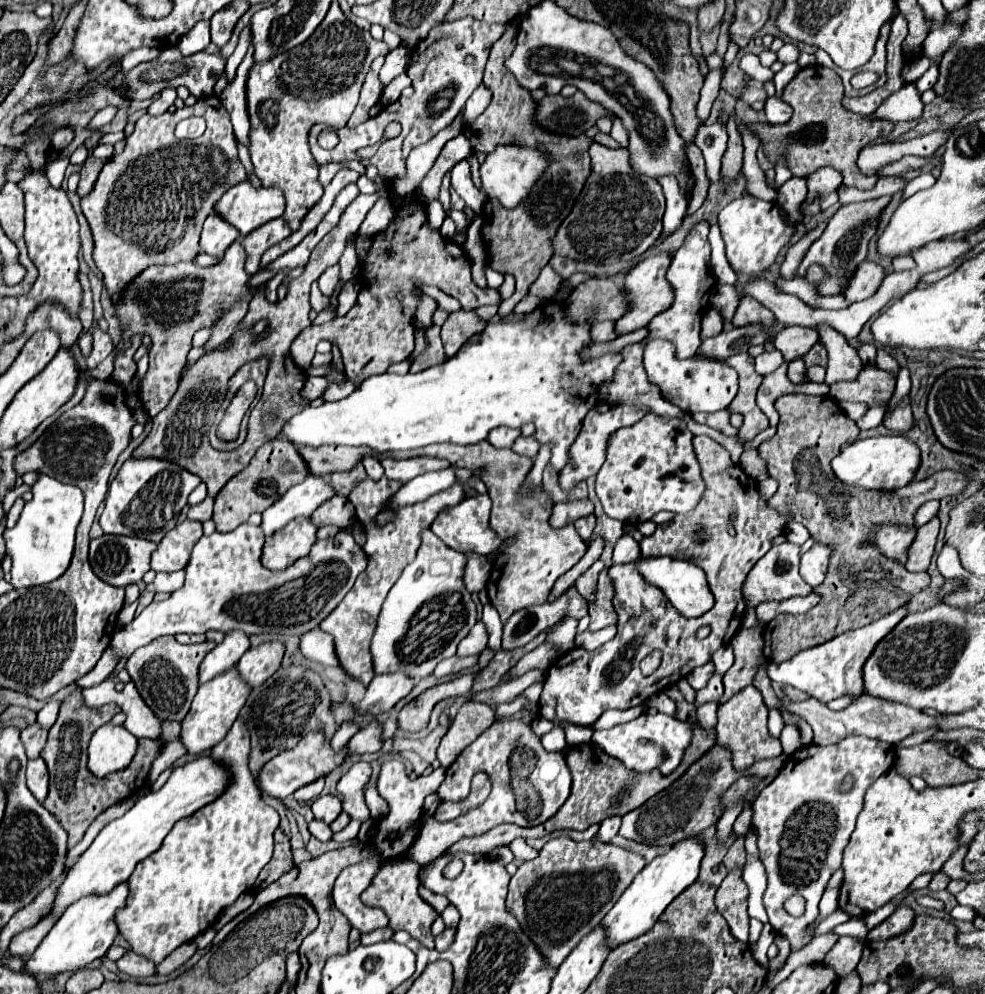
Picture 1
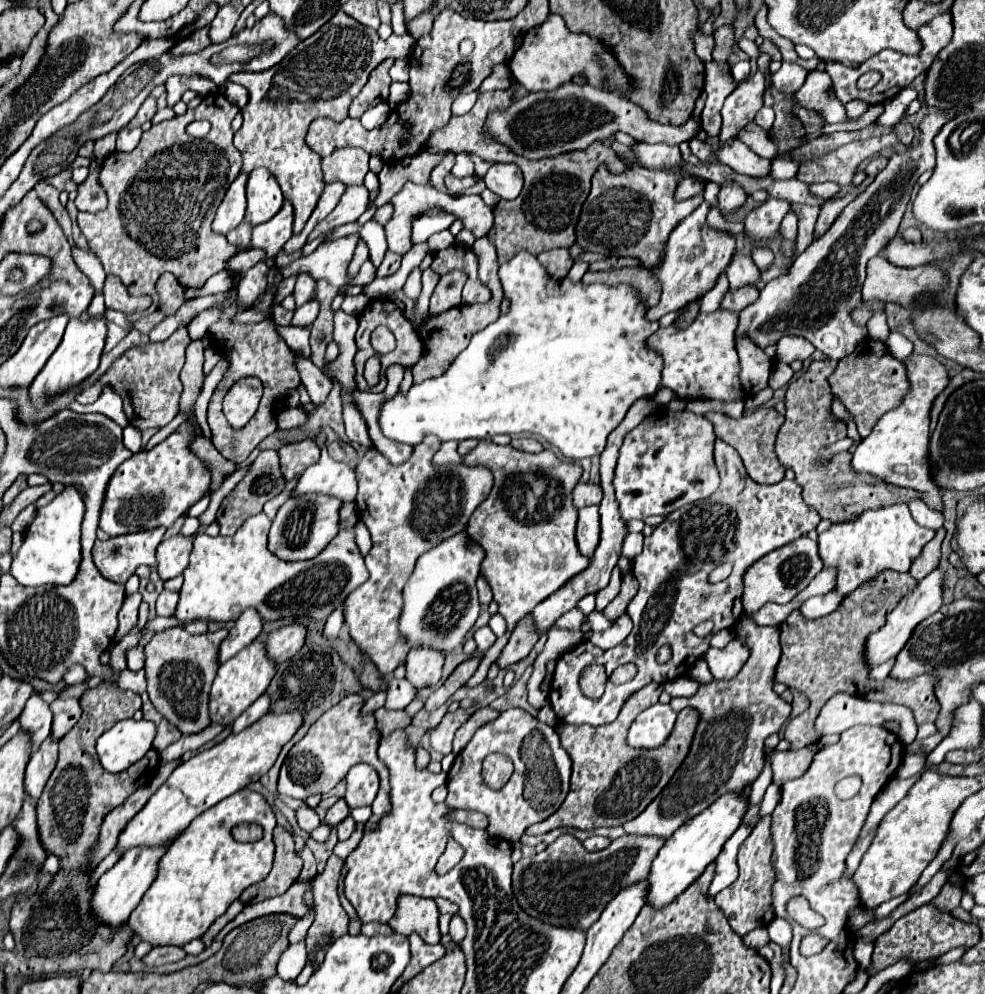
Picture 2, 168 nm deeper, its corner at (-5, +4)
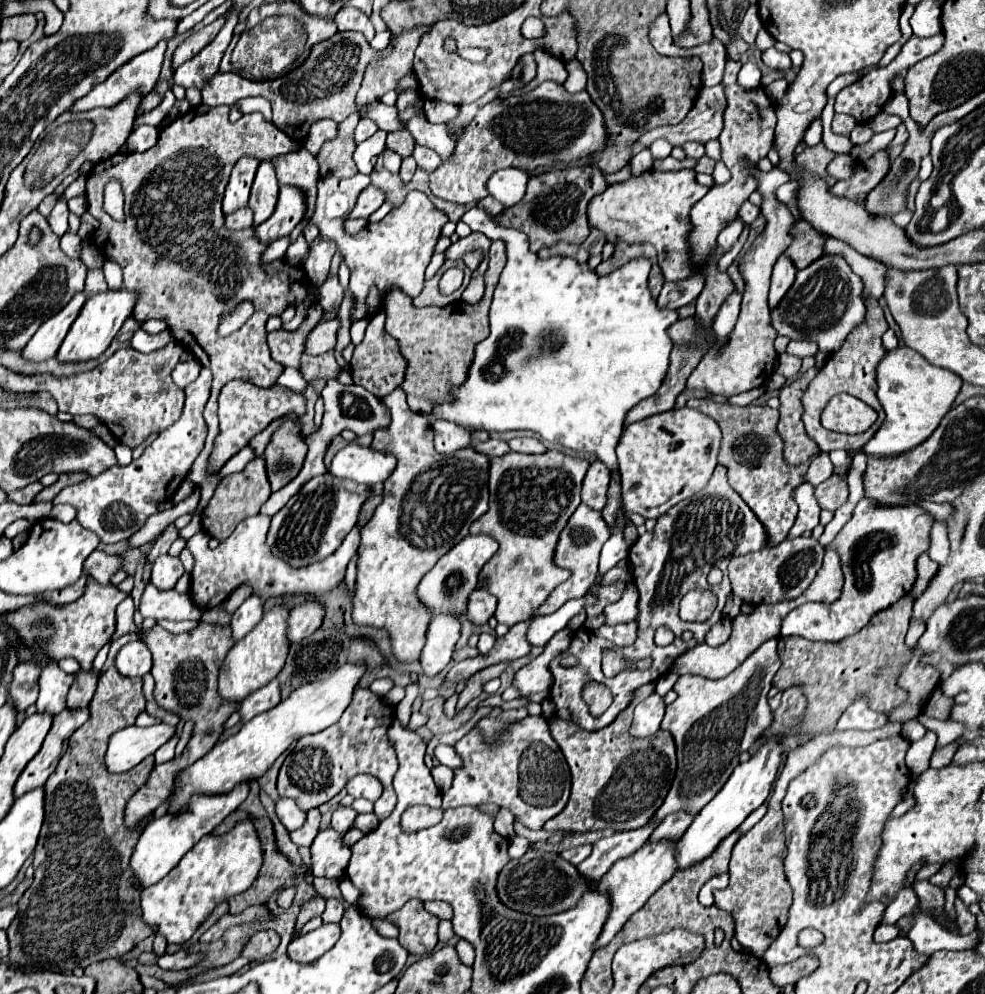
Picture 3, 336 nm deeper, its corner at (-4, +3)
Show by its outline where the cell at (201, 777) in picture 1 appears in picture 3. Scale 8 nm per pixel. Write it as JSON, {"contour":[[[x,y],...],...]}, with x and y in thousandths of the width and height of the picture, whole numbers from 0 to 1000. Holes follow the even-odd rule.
{"contour":[[[350,667],[338,679],[318,685],[318,687],[312,687],[312,689],[306,689],[291,703],[287,703],[281,711],[257,721],[243,733],[243,737],[235,739],[226,747],[220,747],[210,760],[206,760],[192,772],[184,774],[182,780],[178,782],[174,798],[170,802],[172,818],[178,818],[178,816],[184,816],[186,812],[190,812],[198,800],[200,802],[202,800],[212,800],[212,802],[228,800],[243,788],[263,784],[265,780],[269,780],[275,774],[275,770],[281,766],[281,762],[295,747],[304,745],[312,737],[322,737],[322,735],[328,735],[334,729],[342,727],[346,717],[356,707],[358,693],[360,693],[362,685],[366,683],[369,675],[371,675],[369,669]]]}

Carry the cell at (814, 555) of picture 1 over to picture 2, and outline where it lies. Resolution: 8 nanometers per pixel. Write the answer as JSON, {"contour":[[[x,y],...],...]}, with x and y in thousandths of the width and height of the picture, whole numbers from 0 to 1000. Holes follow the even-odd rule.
{"contour":[[[904,507],[891,513],[877,513],[871,521],[845,527],[839,535],[830,541],[830,553],[832,561],[837,563],[837,569],[849,569],[851,571],[851,588],[849,592],[839,600],[826,600],[820,602],[812,610],[812,618],[818,624],[828,624],[835,620],[845,618],[853,606],[871,590],[881,588],[889,584],[897,573],[908,575],[922,575],[924,567],[936,551],[948,541],[948,533],[942,533],[928,525],[924,519],[922,507]]]}

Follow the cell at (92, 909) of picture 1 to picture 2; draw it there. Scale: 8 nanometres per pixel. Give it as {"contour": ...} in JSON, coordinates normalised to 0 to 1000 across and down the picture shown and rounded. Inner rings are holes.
{"contour":[[[166,847],[166,851],[156,851],[156,853],[138,853],[138,855],[130,855],[116,873],[112,873],[108,879],[102,881],[99,885],[99,893],[93,905],[93,920],[104,926],[108,932],[112,934],[120,934],[124,932],[132,918],[140,911],[140,907],[144,905],[146,897],[154,891],[154,887],[158,885],[158,875],[160,875],[160,867],[166,859],[166,855],[171,855],[175,847]]]}

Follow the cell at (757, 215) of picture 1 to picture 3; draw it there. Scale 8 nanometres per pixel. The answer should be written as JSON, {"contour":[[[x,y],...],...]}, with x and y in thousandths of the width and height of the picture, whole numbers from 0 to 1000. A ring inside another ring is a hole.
{"contour":[[[760,202],[758,204],[754,204],[754,208],[752,208],[752,212],[750,212],[750,218],[758,224],[758,226],[762,226],[769,218],[771,218],[771,208],[766,208],[766,206],[762,206]]]}

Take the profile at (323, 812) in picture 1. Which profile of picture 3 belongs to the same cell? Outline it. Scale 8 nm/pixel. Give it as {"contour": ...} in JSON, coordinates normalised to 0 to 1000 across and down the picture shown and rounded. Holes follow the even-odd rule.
{"contour":[[[342,812],[338,816],[338,834],[344,838],[350,838],[352,834],[356,834],[360,822],[362,822],[362,818],[356,812]]]}

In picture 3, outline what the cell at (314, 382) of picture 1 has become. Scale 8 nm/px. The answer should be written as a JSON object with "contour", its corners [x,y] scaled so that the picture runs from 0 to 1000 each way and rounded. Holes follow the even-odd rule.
{"contour":[[[293,416],[291,419],[282,421],[274,426],[270,432],[268,432],[263,437],[259,438],[253,448],[257,450],[260,459],[263,460],[268,456],[269,450],[274,444],[276,437],[280,434],[280,432],[290,423],[297,422],[299,419],[297,416]]]}

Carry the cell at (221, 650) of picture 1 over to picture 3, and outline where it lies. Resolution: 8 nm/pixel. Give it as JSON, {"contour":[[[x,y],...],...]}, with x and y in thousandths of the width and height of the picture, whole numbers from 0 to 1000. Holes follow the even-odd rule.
{"contour":[[[259,599],[251,601],[247,609],[237,617],[235,633],[237,633],[237,645],[245,645],[267,621],[267,605],[259,603]]]}

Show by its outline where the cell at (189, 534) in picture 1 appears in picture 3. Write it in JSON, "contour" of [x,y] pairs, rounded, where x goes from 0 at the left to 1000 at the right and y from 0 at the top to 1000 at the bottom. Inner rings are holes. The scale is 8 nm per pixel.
{"contour":[[[163,558],[155,566],[155,576],[153,576],[153,587],[159,593],[176,593],[180,582],[188,576],[182,560],[176,558]]]}

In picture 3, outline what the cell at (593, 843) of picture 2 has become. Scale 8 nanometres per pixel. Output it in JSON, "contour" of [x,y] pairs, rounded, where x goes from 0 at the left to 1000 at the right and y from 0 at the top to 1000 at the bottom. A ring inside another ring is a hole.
{"contour":[[[588,850],[588,852],[582,852],[582,854],[576,854],[570,858],[578,868],[582,870],[588,870],[592,864],[596,864],[596,860],[600,860],[600,850]]]}

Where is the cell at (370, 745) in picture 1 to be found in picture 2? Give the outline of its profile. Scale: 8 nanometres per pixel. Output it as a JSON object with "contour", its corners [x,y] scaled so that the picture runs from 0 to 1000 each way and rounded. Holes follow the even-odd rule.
{"contour":[[[386,712],[380,716],[382,724],[384,724],[384,736],[388,738],[388,742],[400,732],[412,732],[418,722],[412,718],[412,716],[398,716],[398,714],[392,714],[392,712]]]}

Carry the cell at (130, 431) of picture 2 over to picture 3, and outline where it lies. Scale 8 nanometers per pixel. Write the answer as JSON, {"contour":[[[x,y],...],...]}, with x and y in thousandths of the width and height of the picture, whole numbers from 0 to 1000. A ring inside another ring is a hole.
{"contour":[[[121,445],[117,450],[116,454],[119,460],[120,468],[130,468],[135,463],[134,456],[135,454],[128,449],[127,447]]]}

